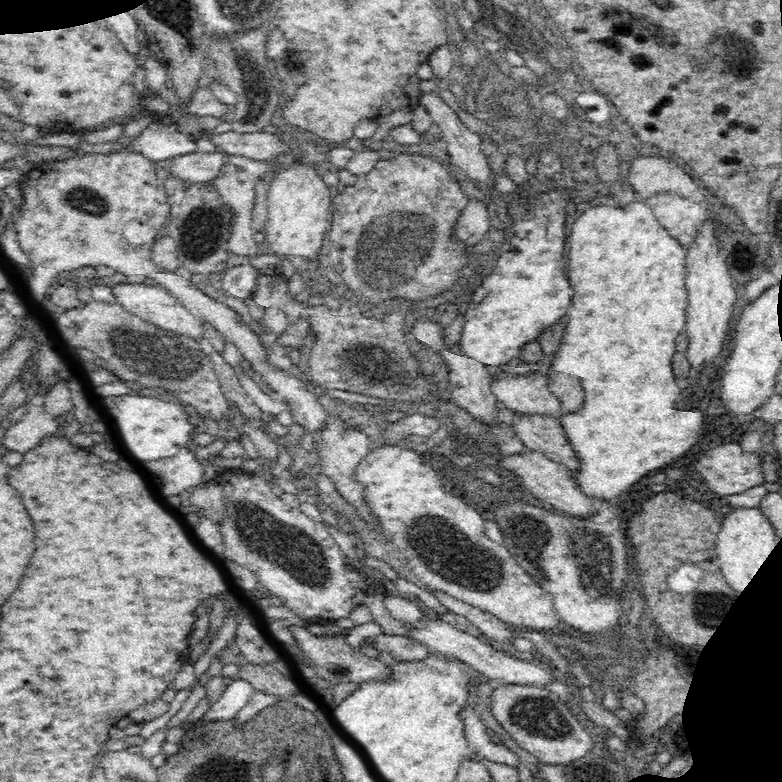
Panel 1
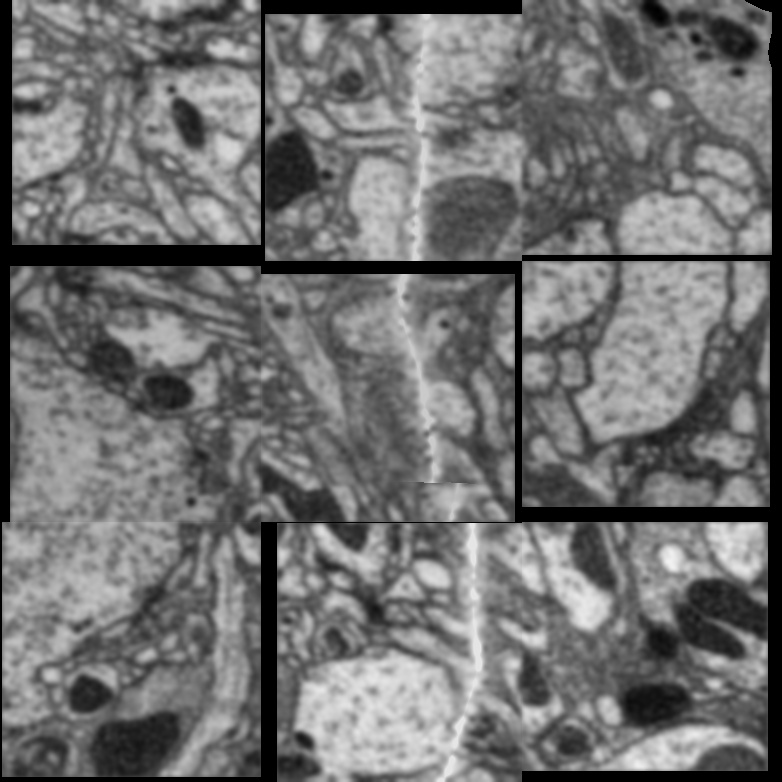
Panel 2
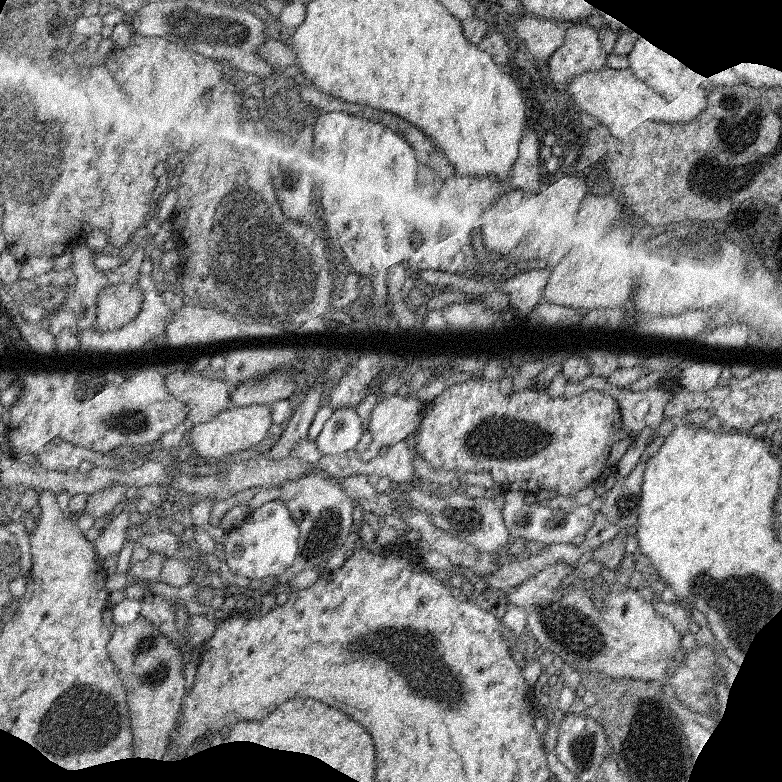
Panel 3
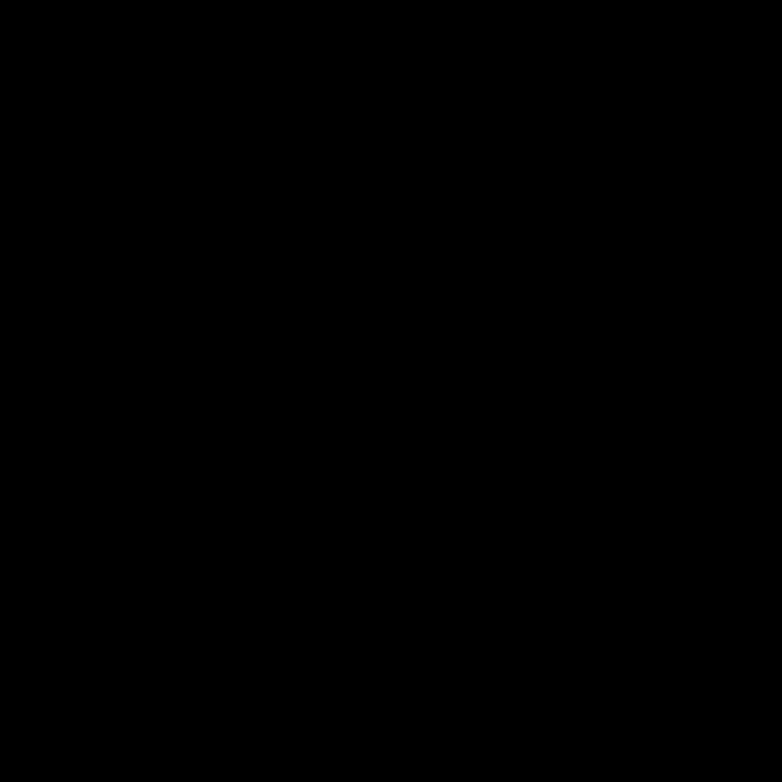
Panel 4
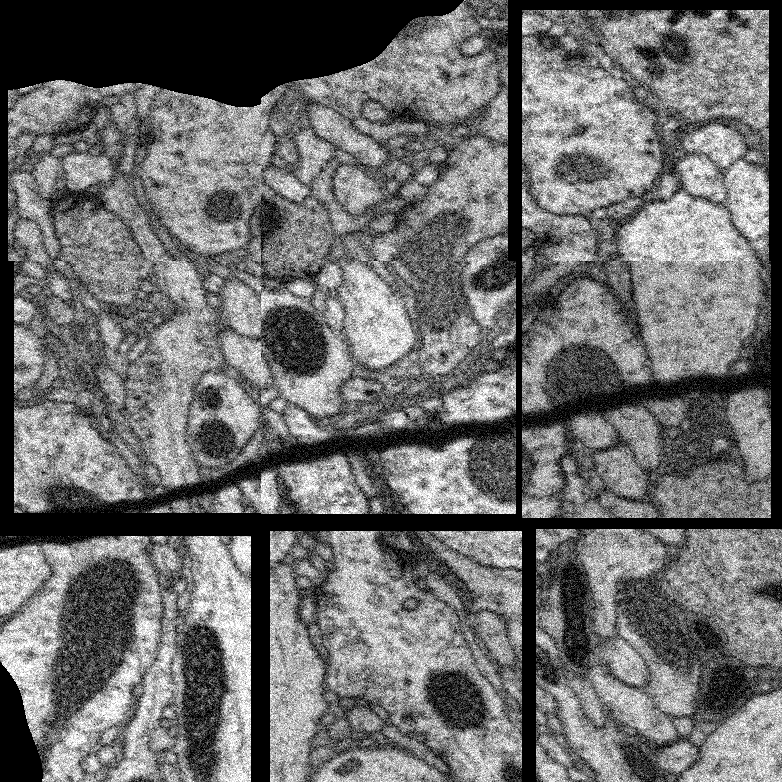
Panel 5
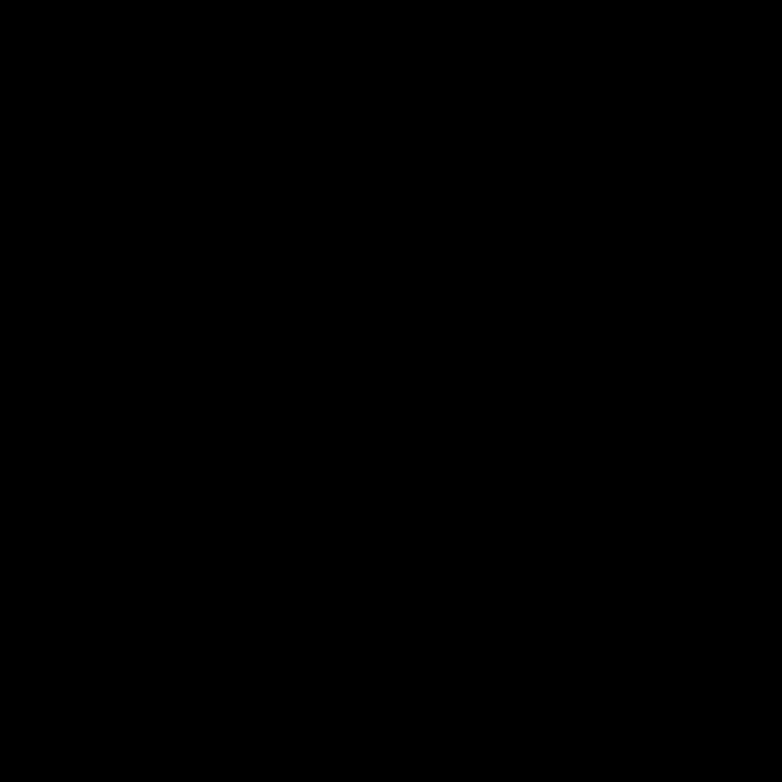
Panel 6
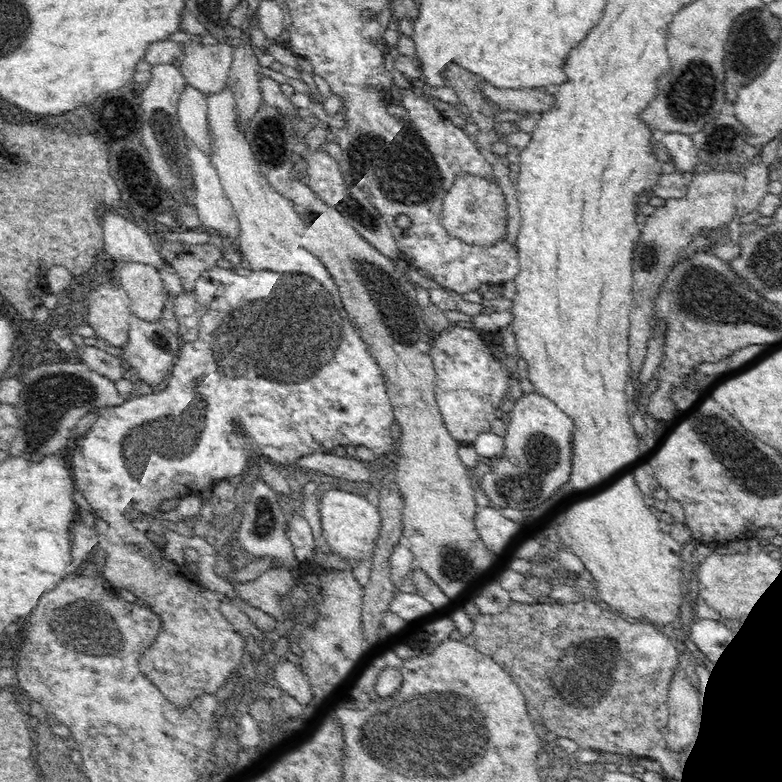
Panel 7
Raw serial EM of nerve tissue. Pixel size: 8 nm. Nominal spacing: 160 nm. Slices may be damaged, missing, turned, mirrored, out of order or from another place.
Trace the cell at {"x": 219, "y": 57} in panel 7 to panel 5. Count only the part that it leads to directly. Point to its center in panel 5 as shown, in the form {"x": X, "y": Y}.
{"x": 633, "y": 708}

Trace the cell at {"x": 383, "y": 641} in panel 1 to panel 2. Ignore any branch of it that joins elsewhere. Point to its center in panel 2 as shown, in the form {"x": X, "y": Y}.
{"x": 441, "y": 617}

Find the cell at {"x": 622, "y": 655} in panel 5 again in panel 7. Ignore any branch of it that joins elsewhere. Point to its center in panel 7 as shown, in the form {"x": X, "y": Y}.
{"x": 191, "y": 108}

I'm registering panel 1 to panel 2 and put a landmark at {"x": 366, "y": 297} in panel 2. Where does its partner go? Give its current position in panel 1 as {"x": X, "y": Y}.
{"x": 336, "y": 330}

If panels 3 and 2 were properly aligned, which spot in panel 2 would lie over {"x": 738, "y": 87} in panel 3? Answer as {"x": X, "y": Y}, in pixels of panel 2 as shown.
{"x": 763, "y": 580}

